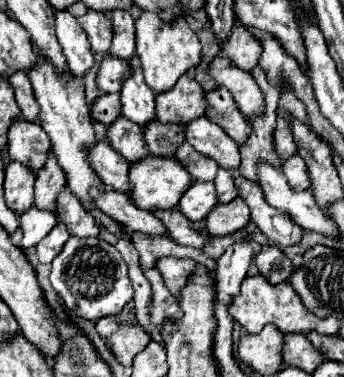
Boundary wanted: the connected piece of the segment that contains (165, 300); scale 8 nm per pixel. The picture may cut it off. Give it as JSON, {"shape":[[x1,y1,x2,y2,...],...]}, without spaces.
{"shape":[[153,268,153,270,147,270,145,276,153,286,153,300,151,300,153,324,159,326,159,324,163,324,163,320,167,320,167,316,179,316,179,304,175,304,177,298,163,284,161,272,157,268]]}

